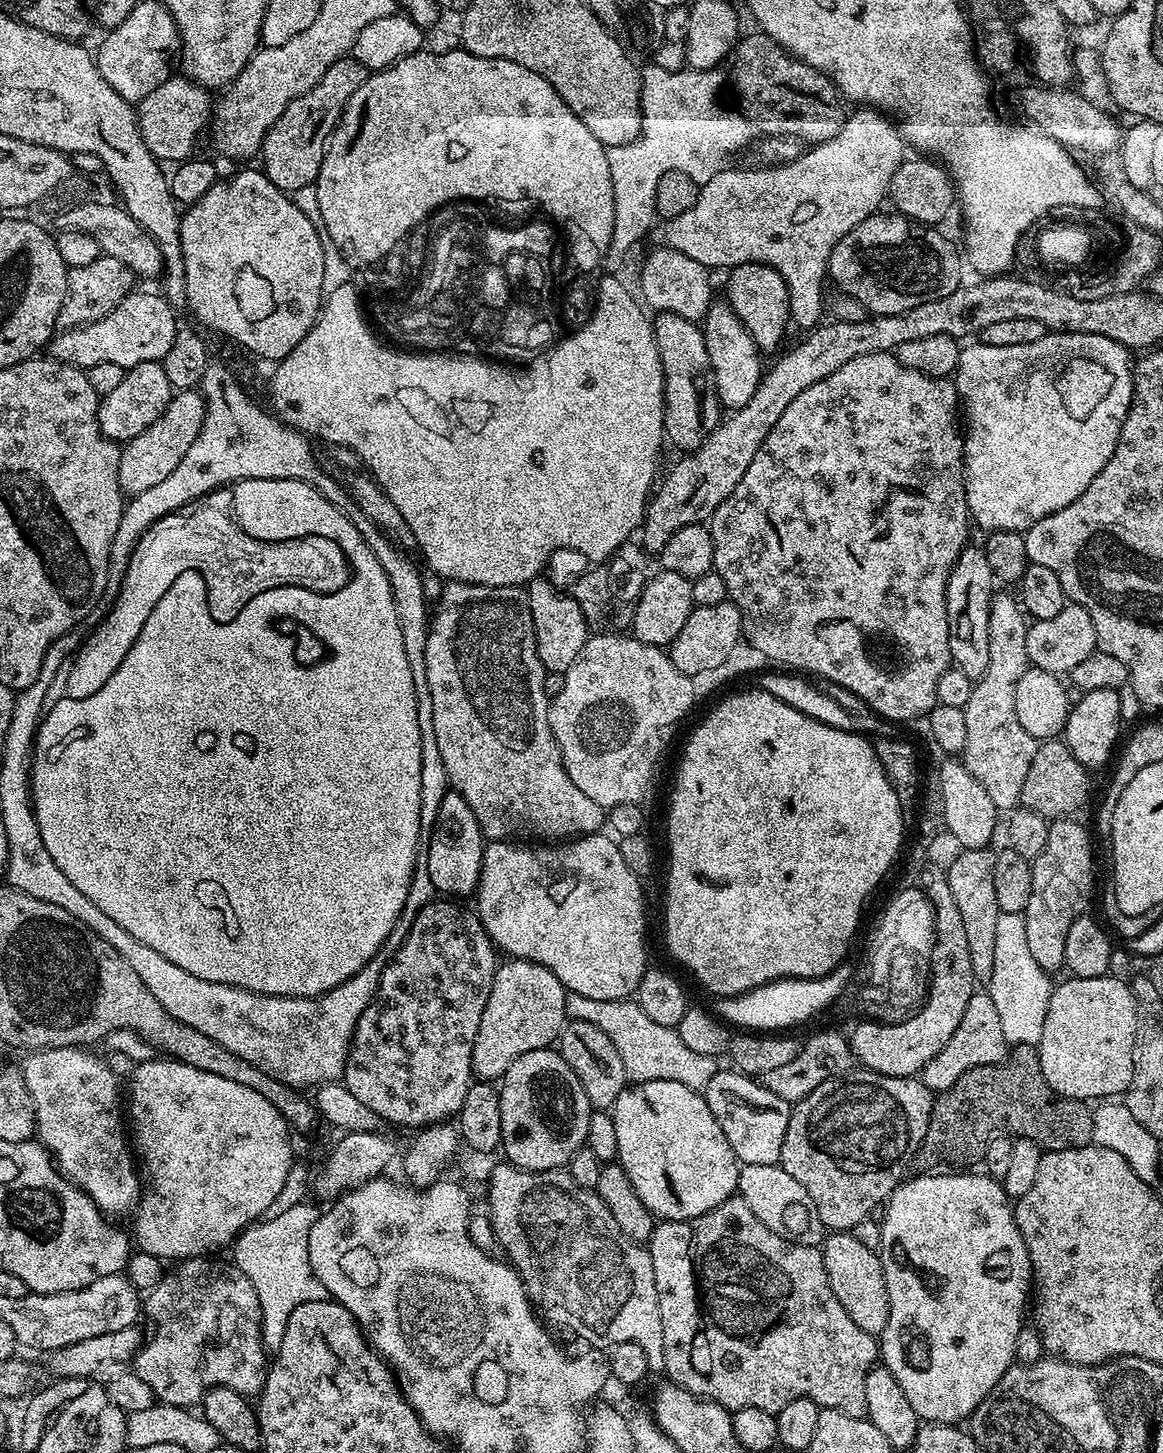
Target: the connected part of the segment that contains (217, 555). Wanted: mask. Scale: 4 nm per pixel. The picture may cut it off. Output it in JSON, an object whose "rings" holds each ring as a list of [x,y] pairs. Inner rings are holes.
{"rings":[[[227,487],[208,492],[183,510],[163,516],[138,538],[112,609],[88,637],[83,637],[74,659],[67,665],[64,696],[90,698],[90,694],[98,694],[98,690],[110,682],[114,670],[122,666],[122,658],[130,654],[130,646],[134,646],[138,634],[142,634],[142,626],[146,626],[146,618],[150,618],[162,594],[187,572],[204,577],[215,587],[217,584],[221,602],[229,604],[232,610],[249,604],[255,596],[271,588],[312,590],[318,586],[315,584],[339,586],[351,576],[348,558],[336,541],[321,536],[259,540],[240,529],[232,511],[232,494]]]}

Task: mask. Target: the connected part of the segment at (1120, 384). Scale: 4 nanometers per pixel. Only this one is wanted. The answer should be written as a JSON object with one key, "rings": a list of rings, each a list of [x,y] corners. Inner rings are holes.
{"rings":[[[1048,332],[1038,342],[1025,342],[1023,346],[986,346],[979,342],[968,342],[961,347],[958,366],[954,373],[954,383],[962,412],[968,415],[966,435],[964,436],[964,489],[968,503],[969,517],[1004,516],[1003,523],[1017,530],[1027,530],[1032,524],[1074,502],[1098,478],[1102,466],[1110,462],[1114,454],[1114,446],[1118,446],[1118,438],[1122,426],[1126,422],[1126,414],[1132,405],[1132,373],[1134,356],[1129,349],[1110,338],[1102,338],[1102,334],[1070,334],[1069,332]]]}

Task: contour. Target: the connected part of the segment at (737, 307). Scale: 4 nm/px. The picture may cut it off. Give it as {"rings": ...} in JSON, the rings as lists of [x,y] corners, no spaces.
{"rings":[[[738,264],[731,269],[728,276],[728,296],[726,303],[732,307],[734,314],[746,326],[754,342],[765,353],[775,353],[784,335],[790,329],[790,302],[788,287],[782,277],[768,264]]]}

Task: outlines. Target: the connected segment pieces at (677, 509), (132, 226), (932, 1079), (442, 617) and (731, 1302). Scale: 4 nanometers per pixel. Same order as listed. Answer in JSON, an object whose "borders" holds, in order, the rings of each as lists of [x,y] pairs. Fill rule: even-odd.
{"borders":[[[[928,300],[902,314],[872,316],[860,322],[846,322],[832,318],[829,319],[829,324],[827,322],[817,324],[805,335],[808,337],[801,344],[794,345],[785,356],[777,355],[775,357],[777,360],[769,368],[767,365],[766,371],[761,375],[758,390],[754,390],[750,402],[746,402],[746,406],[729,411],[721,419],[720,425],[704,439],[702,446],[681,455],[679,457],[681,460],[668,473],[667,471],[663,473],[662,479],[655,485],[648,501],[648,508],[644,511],[642,525],[644,551],[649,554],[658,554],[662,546],[666,546],[666,542],[670,542],[670,538],[674,538],[674,534],[682,530],[682,526],[694,526],[711,521],[714,510],[718,510],[718,506],[722,506],[722,502],[730,498],[734,486],[742,482],[742,474],[746,474],[750,462],[754,462],[754,454],[758,454],[762,442],[766,442],[766,434],[770,434],[774,422],[782,418],[786,406],[790,406],[790,402],[794,402],[794,398],[798,398],[802,390],[814,386],[814,382],[822,382],[822,378],[830,378],[830,374],[834,374],[838,366],[846,366],[846,362],[851,362],[854,358],[862,358],[862,354],[895,353],[896,348],[902,346],[902,342],[918,342],[918,338],[936,336],[936,330],[940,328],[940,324],[936,322],[936,312],[938,312],[938,306],[932,300]]],[[[88,200],[85,204],[76,204],[73,208],[68,208],[65,212],[60,212],[56,216],[57,229],[60,232],[81,232],[90,234],[94,242],[98,242],[101,253],[105,256],[113,256],[126,266],[138,278],[144,276],[159,277],[164,271],[164,259],[162,250],[154,242],[154,238],[119,203],[99,204],[96,200]]],[[[986,990],[973,992],[970,1002],[966,1002],[966,1010],[962,1013],[962,1022],[958,1022],[958,1030],[950,1037],[950,1042],[926,1062],[922,1079],[934,1094],[950,1090],[966,1070],[974,1070],[974,1066],[990,1066],[1002,1062],[1008,1056],[1010,1045],[1006,1034],[1002,1034],[1002,1021],[998,1018],[998,1009],[994,1006],[994,998]]],[[[445,583],[444,593],[435,605],[430,616],[428,637],[426,638],[426,674],[430,702],[434,706],[434,739],[438,741],[438,750],[442,754],[442,766],[446,766],[448,783],[451,791],[457,792],[469,803],[474,817],[478,820],[488,840],[512,840],[521,832],[524,836],[541,836],[541,841],[556,842],[561,838],[579,838],[599,833],[606,824],[606,812],[594,802],[594,798],[586,798],[574,782],[570,782],[570,774],[564,769],[564,759],[560,753],[558,742],[550,730],[548,706],[550,692],[544,689],[546,673],[538,658],[536,635],[534,634],[534,618],[530,614],[528,593],[520,586],[482,586],[481,584]]],[[[739,1194],[729,1196],[721,1204],[714,1206],[714,1210],[706,1210],[706,1214],[693,1220],[665,1220],[657,1223],[651,1240],[647,1241],[646,1247],[654,1262],[654,1286],[658,1290],[658,1310],[662,1314],[662,1346],[664,1347],[664,1372],[667,1379],[671,1383],[677,1384],[679,1388],[690,1390],[695,1396],[702,1396],[706,1400],[715,1400],[716,1403],[729,1410],[745,1406],[758,1406],[758,1410],[777,1413],[782,1410],[782,1406],[786,1406],[786,1402],[805,1396],[815,1404],[819,1404],[821,1408],[833,1408],[842,1414],[850,1414],[854,1418],[867,1417],[866,1374],[870,1374],[870,1370],[877,1363],[878,1340],[877,1337],[866,1334],[866,1330],[860,1329],[850,1319],[850,1314],[846,1314],[846,1310],[842,1310],[842,1302],[838,1302],[838,1298],[834,1298],[834,1290],[830,1290],[830,1278],[824,1269],[820,1248],[811,1248],[805,1244],[791,1244],[786,1238],[774,1234],[774,1230],[770,1230],[770,1226],[756,1228],[756,1232],[752,1232],[752,1228],[748,1228],[748,1224],[744,1224],[744,1228],[740,1228],[740,1224],[728,1224],[728,1220],[736,1220],[736,1216],[755,1216],[754,1210],[750,1210],[750,1206],[746,1206],[746,1202]],[[705,1296],[708,1296],[708,1300],[716,1300],[716,1304],[712,1304],[712,1308],[716,1308],[716,1312],[712,1312],[712,1316],[708,1316],[708,1328],[703,1331],[701,1300]],[[736,1320],[740,1320],[740,1328],[744,1328],[744,1320],[748,1320],[748,1332],[752,1332],[752,1328],[756,1328],[756,1340],[760,1340],[760,1344],[748,1344],[748,1348],[736,1348],[736,1344],[732,1344],[732,1348],[720,1348],[720,1354],[718,1354],[717,1345],[709,1342],[696,1344],[696,1339],[699,1341],[703,1332],[728,1332],[728,1324],[732,1324],[732,1332],[736,1332]]]]}

